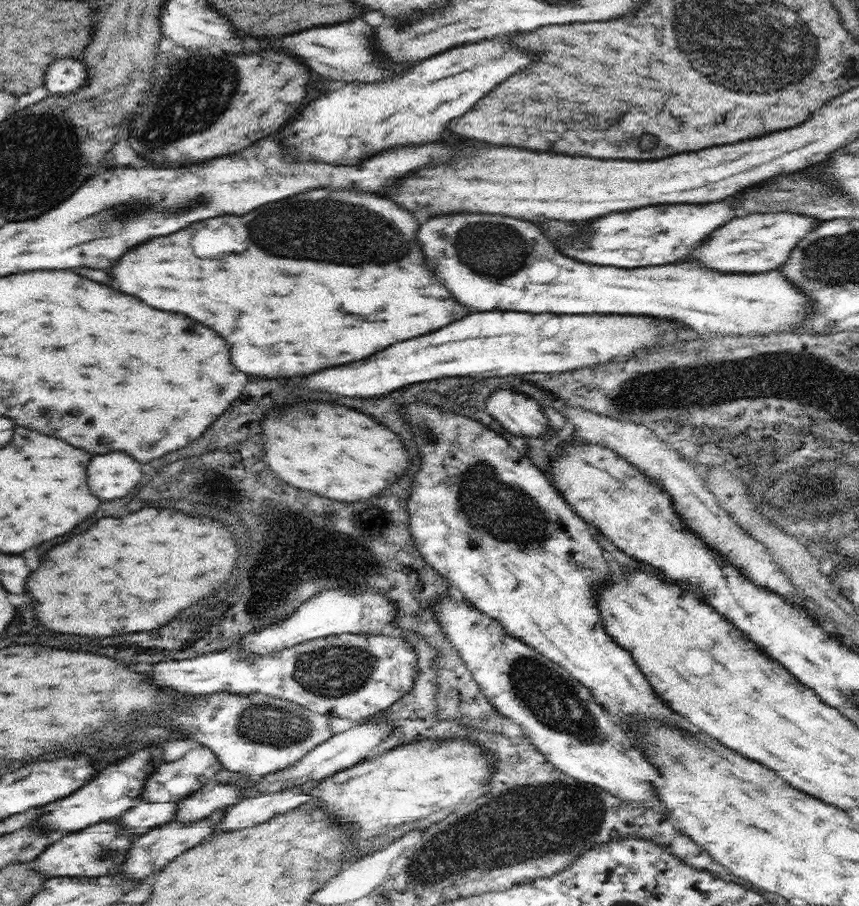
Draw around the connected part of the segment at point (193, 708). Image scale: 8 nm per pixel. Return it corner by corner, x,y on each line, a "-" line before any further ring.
261,692
204,695
204,698
192,698
186,710
172,710
172,714
172,730
188,732
187,742
200,742
217,756
222,767
246,776
266,776
288,768
331,737
327,715

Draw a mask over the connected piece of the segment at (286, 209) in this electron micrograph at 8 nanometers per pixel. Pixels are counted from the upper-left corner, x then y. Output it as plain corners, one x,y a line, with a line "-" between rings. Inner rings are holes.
332,188
312,190
312,192
302,192
298,196
290,196
286,200
278,200
274,204
266,204
262,208
256,208
254,212
248,212
246,216
216,216
214,220
202,220
198,224
190,224
182,228
182,232
174,232
162,238
152,238
150,242
134,250
128,250
126,256
122,256
118,264
112,268
112,278
120,282
120,292
138,296
140,300
144,300
152,308
156,306
158,310
168,310
168,312
180,310
180,314
186,314
210,326
220,336
224,336
224,340
230,346
232,364
236,362
238,370
252,376
266,376
266,378
306,376
328,366
342,366
354,360
368,358
374,352
380,352
394,342
428,334
432,330
438,330
440,326
446,326
470,314
466,306
458,304
450,296
450,292
442,286
442,282
434,278
434,272
426,268
426,258
422,256
420,244
416,240
416,232
418,232
418,222
412,218
408,210
400,208
392,200
374,196
370,192
334,192

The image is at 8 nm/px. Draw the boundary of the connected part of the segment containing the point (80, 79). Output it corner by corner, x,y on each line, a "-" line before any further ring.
56,59
45,74
45,88
50,95
68,98
87,83
87,70
78,59

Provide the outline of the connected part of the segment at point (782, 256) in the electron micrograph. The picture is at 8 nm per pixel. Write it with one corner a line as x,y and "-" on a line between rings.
778,212
778,214
748,214
744,218
734,218
726,222
718,232
714,232
698,250
692,252
692,262
700,262
710,270
748,270
748,272
768,272
774,268
780,268
788,256
790,250
799,243
800,238
806,236
806,232
819,227
820,222
790,214
790,212

